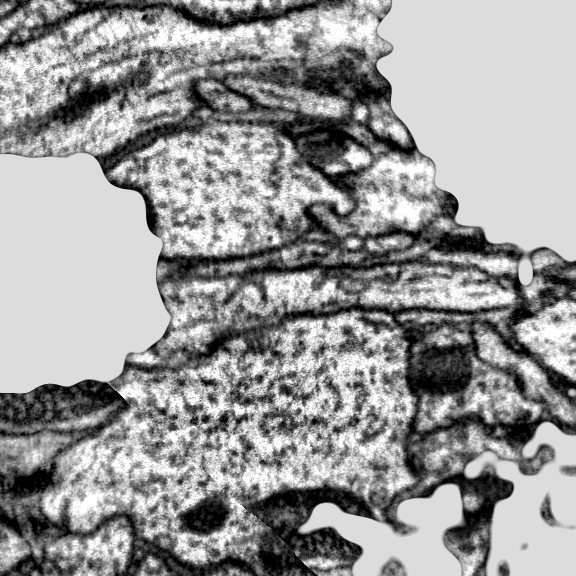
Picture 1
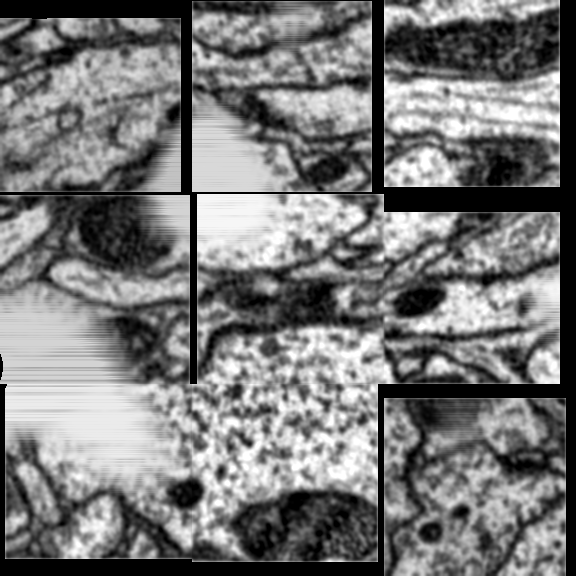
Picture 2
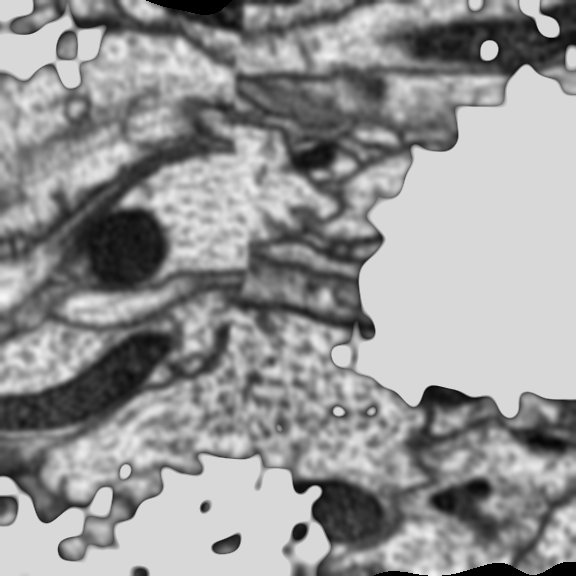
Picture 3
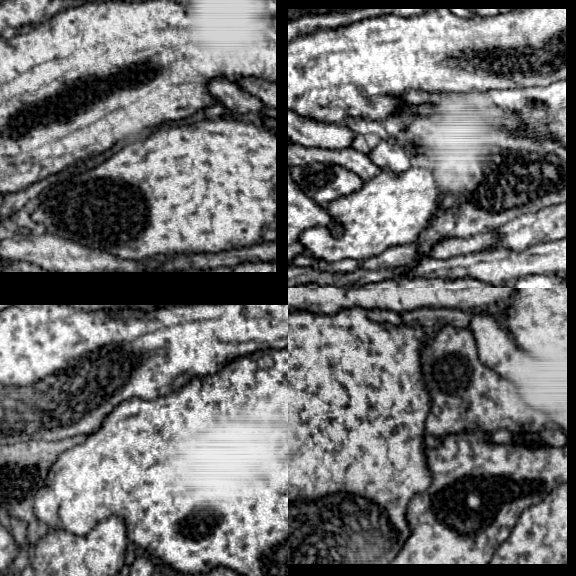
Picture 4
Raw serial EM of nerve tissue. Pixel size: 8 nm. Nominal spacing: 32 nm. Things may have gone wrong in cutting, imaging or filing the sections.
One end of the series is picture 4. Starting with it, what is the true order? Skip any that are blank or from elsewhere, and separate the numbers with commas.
4, 1, 3, 2

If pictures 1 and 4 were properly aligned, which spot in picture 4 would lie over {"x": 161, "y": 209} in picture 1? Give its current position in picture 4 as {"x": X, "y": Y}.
{"x": 161, "y": 204}

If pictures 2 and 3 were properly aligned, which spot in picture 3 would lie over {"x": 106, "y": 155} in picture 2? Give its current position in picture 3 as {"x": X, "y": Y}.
{"x": 114, "y": 150}

